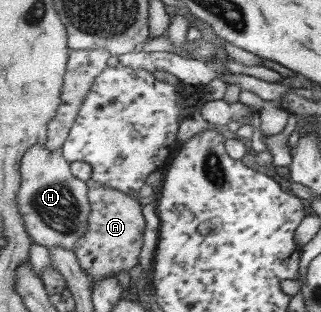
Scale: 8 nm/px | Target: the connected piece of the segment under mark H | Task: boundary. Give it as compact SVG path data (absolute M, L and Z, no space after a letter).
M45 145L32 146L24 151L18 174L20 187L16 191L16 206L28 236L42 247L64 247L72 251L76 239L88 229L90 202L86 197L85 182L72 175L60 149L48 151Z

